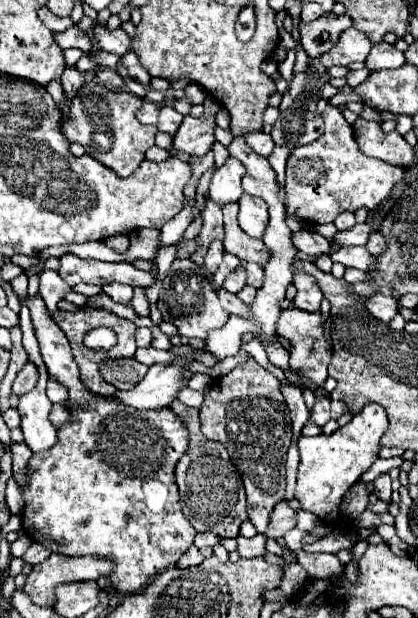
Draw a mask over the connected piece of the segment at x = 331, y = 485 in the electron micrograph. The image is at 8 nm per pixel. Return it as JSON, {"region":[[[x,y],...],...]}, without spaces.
{"region":[[[377,404],[365,406],[361,414],[353,414],[351,422],[337,428],[333,434],[319,434],[313,438],[299,438],[299,474],[295,498],[303,510],[313,512],[327,524],[335,524],[341,516],[339,504],[343,494],[363,476],[379,454],[379,438],[385,434],[385,410]]]}

